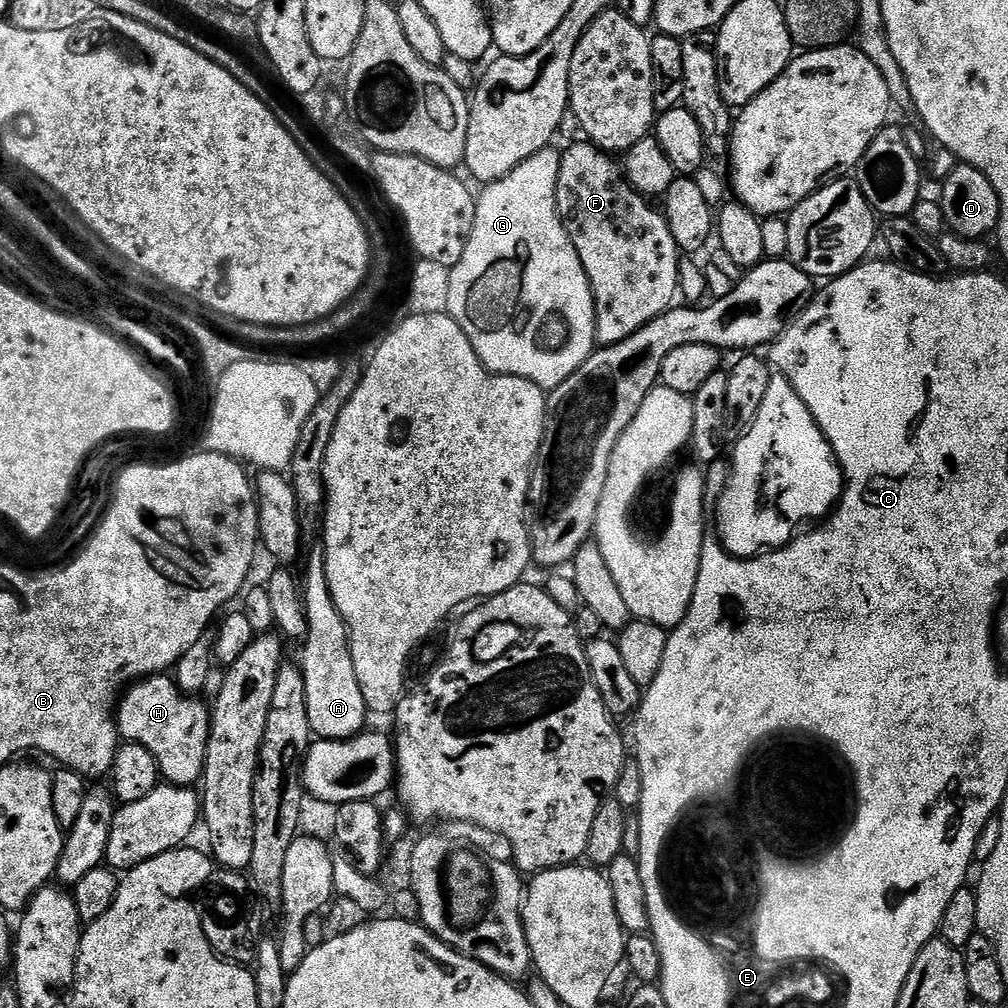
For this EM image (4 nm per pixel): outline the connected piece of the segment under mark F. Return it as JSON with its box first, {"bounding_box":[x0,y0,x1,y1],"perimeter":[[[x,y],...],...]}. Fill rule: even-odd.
{"bounding_box":[556,143,682,346],"perimeter":[[[583,143],[563,149],[556,205],[566,226],[566,234],[570,234],[570,242],[574,242],[578,258],[582,258],[586,278],[592,287],[597,345],[607,346],[630,338],[630,334],[642,330],[642,326],[654,322],[654,318],[673,307],[675,300],[672,299],[677,299],[680,291],[679,262],[682,251],[676,245],[663,211],[659,207],[651,208],[648,205],[651,203],[628,183],[623,167],[617,161],[615,164],[612,161],[615,159],[595,144]]]}

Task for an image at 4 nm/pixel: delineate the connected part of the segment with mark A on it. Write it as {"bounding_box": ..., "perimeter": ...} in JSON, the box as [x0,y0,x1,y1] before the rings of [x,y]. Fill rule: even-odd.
{"bounding_box":[302,547,370,740],"perimeter":[[[323,547],[311,549],[308,569],[302,572],[302,595],[308,619],[308,635],[303,641],[302,671],[306,682],[306,710],[310,714],[313,733],[322,740],[349,740],[365,731],[370,713],[362,696],[358,674],[354,674],[352,645],[348,643],[348,627],[334,606],[327,581]]]}

